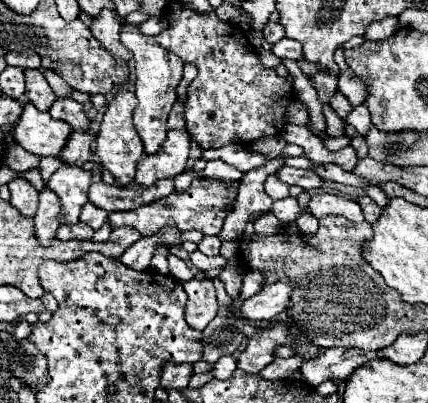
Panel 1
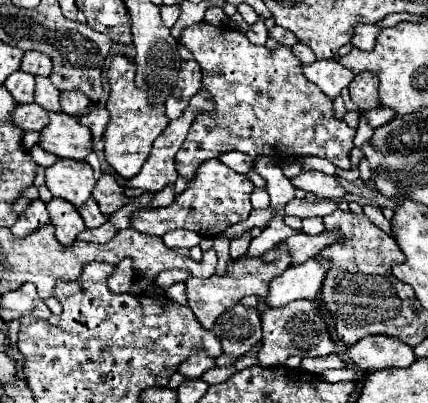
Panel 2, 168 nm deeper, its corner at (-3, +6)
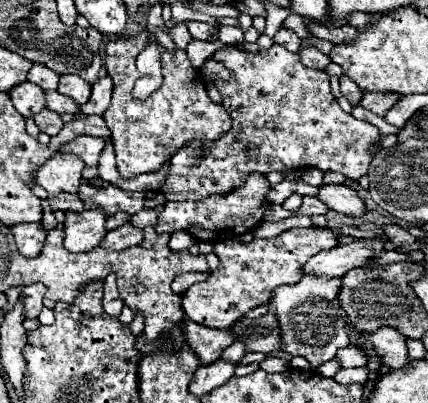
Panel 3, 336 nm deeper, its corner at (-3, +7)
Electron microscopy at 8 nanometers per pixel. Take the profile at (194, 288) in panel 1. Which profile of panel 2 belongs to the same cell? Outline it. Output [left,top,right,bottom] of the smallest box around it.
[186,244,292,328]

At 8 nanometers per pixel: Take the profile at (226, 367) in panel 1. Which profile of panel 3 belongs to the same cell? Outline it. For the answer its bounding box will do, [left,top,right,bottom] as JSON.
[260,357,290,373]

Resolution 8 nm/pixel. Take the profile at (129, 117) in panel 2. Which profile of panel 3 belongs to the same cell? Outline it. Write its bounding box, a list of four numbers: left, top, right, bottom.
[102,33,230,177]

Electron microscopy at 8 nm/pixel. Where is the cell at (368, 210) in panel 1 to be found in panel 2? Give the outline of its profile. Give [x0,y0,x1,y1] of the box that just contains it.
[364,206,394,238]

